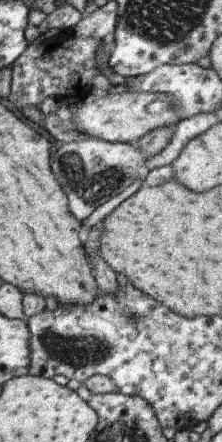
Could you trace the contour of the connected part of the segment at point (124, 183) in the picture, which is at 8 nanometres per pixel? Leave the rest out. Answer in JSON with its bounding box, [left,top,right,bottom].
[50,138,146,222]

